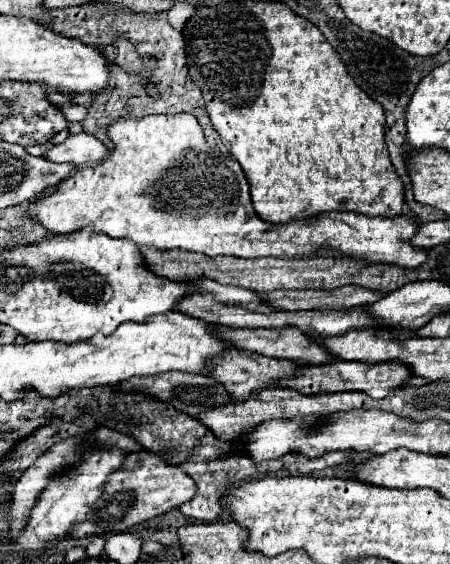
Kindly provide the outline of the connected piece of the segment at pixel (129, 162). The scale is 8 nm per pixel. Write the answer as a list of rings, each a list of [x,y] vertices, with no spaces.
[[[190,113],[178,115],[150,115],[142,119],[116,119],[108,125],[108,139],[114,143],[112,155],[100,165],[86,167],[64,179],[44,199],[34,201],[28,207],[28,219],[40,223],[52,233],[72,233],[86,225],[92,225],[96,233],[104,233],[116,239],[130,239],[138,245],[152,245],[156,249],[184,249],[210,257],[308,257],[320,247],[330,247],[346,253],[348,257],[378,261],[400,267],[420,267],[426,259],[426,251],[414,249],[408,239],[416,233],[418,223],[404,215],[392,219],[366,217],[360,213],[324,213],[318,219],[290,221],[286,225],[274,225],[262,221],[252,207],[248,195],[248,181],[238,161],[230,159],[222,151],[210,149],[202,133],[200,123]]]

